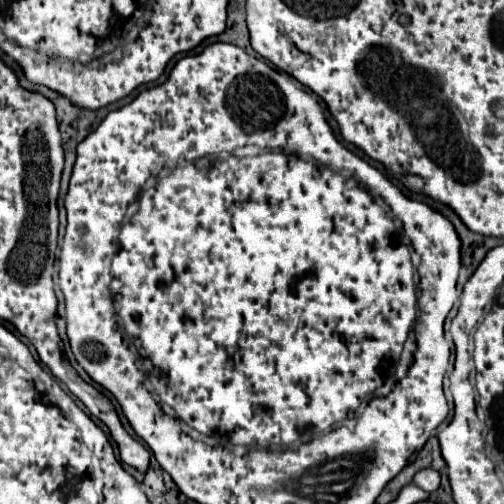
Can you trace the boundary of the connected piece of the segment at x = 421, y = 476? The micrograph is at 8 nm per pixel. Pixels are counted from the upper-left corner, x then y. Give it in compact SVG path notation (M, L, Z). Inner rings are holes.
M425 468L423 472L417 472L415 474L415 480L413 484L417 484L419 488L423 488L425 492L435 492L439 488L439 472L431 470L431 468Z

